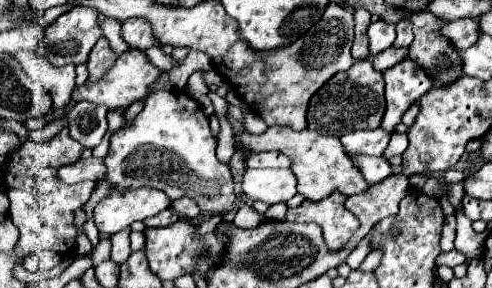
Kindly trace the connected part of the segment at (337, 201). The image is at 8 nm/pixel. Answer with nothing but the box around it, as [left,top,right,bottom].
[286,194,359,250]

